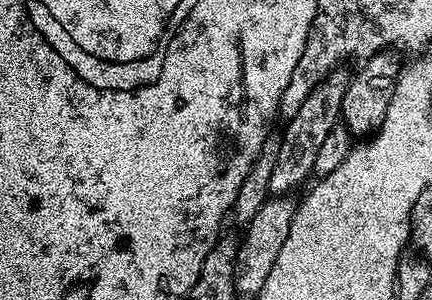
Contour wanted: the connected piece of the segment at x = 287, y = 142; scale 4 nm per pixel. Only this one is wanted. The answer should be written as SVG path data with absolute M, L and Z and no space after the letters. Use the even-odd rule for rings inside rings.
M342 69L331 71L316 85L316 89L312 89L304 105L300 105L300 109L296 109L296 113L285 120L286 128L282 131L282 139L277 140L278 160L273 166L270 183L270 191L274 195L293 192L293 187L300 186L306 178L314 175L316 156L324 140L328 138L328 133L332 133L332 129L339 126L342 118L342 102L347 82L348 75Z

